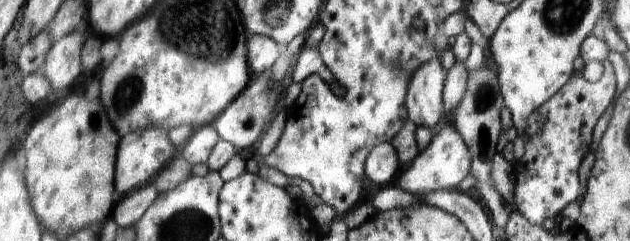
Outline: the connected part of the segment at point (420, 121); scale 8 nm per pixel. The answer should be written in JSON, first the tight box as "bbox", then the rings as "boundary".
{"bbox":[405,58,446,130],"boundary":[[[436,58],[426,61],[411,74],[405,101],[409,120],[417,127],[436,130],[442,115],[442,89],[445,89],[446,71]]]}

